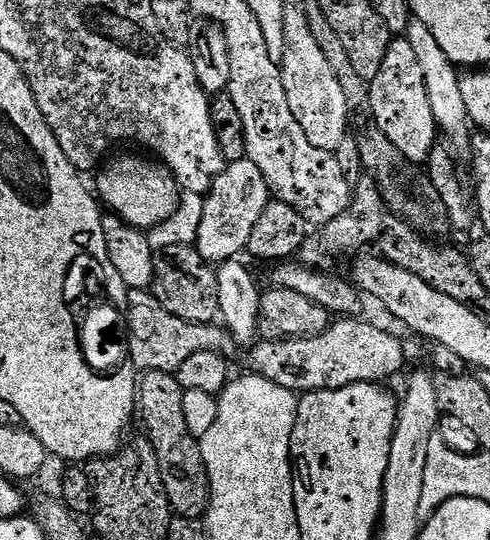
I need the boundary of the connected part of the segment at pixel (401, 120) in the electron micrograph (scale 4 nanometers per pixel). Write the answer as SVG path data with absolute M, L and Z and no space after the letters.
M396 37L389 44L389 52L385 52L385 64L381 64L381 72L370 79L369 85L377 128L389 136L389 141L401 151L405 160L416 164L426 163L437 145L437 127L429 106L424 73L407 37Z

